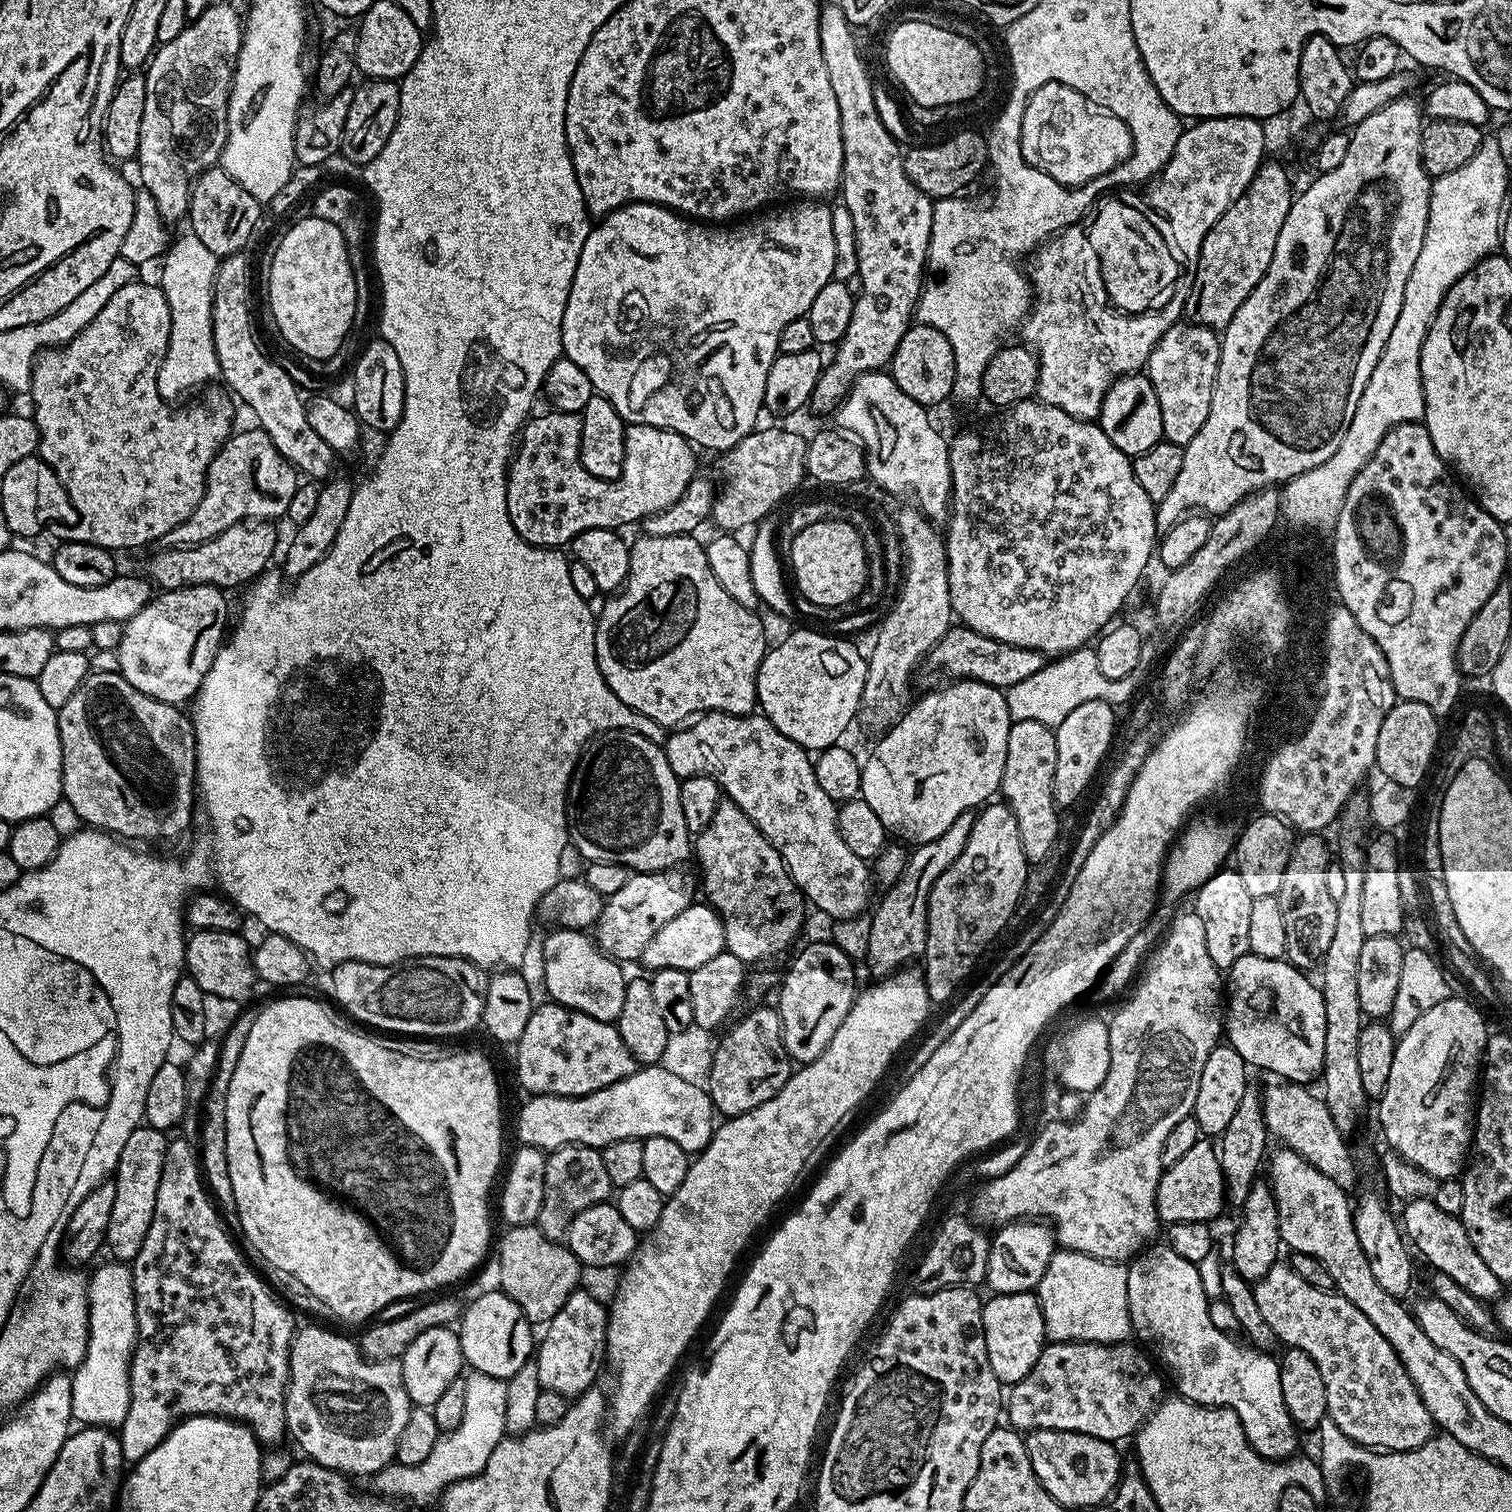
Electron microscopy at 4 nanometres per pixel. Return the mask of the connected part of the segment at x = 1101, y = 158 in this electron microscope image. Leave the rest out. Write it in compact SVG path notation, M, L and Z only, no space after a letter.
M1050 78L1042 80L1038 86L1032 88L1032 100L1024 104L1024 116L1018 124L1018 156L1028 158L1032 164L1048 170L1056 178L1068 184L1082 184L1082 186L1091 186L1092 183L1110 176L1112 172L1120 170L1124 164L1124 156L1118 156L1118 142L1114 138L1114 132L1132 132L1132 126L1124 116L1120 116L1114 108L1096 102L1090 98L1086 92L1074 86L1070 90L1066 82L1054 82Z

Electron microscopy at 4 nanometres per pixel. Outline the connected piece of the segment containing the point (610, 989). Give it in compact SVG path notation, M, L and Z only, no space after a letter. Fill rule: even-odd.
M569 928L549 931L544 940L544 988L558 1004L613 1023L622 1014L622 998L626 975L619 963L604 955L595 939L587 931L575 932Z

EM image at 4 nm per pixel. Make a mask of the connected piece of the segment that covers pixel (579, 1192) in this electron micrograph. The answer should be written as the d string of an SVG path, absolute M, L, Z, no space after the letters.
M565 1144L563 1148L547 1153L542 1210L537 1214L535 1223L546 1238L563 1241L572 1219L592 1204L605 1203L613 1192L606 1166L602 1166L600 1149L587 1148L585 1144Z

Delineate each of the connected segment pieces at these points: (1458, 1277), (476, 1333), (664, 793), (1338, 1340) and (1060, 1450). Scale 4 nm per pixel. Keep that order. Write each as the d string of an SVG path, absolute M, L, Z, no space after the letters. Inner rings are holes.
M1431 1199L1410 1200L1403 1208L1402 1232L1407 1243L1417 1253L1420 1251L1425 1262L1433 1264L1435 1271L1449 1275L1458 1286L1462 1286L1462 1289L1480 1301L1492 1302L1501 1295L1502 1282L1496 1277L1494 1270L1490 1270L1490 1266L1482 1262L1482 1254L1474 1250L1474 1242L1470 1242L1470 1234L1466 1234L1466 1226L1459 1216L1446 1214L1446 1210L1438 1210Z
M502 1290L495 1291L482 1293L469 1308L467 1305L463 1309L458 1321L458 1335L460 1345L462 1346L462 1354L464 1355L464 1363L469 1369L481 1372L482 1374L490 1374L499 1380L508 1381L512 1375L522 1369L523 1364L527 1360L533 1359L534 1336L532 1340L532 1332L534 1332L534 1326L505 1292Z
M617 730L614 732L601 732L599 736L592 737L584 745L584 751L581 752L579 760L576 761L576 768L572 772L572 780L568 784L568 798L569 801L566 805L568 809L568 839L571 847L573 849L576 847L585 856L585 861L618 862L633 873L664 872L667 868L678 868L687 865L687 860L690 860L690 857L693 855L694 840L686 826L686 818L682 814L680 780L674 774L674 770L670 770L670 762L666 758L663 747L650 742L646 738L642 738L642 734Z
M1277 1262L1264 1277L1255 1281L1254 1291L1258 1310L1262 1310L1262 1318L1266 1318L1270 1330L1274 1330L1277 1341L1290 1348L1306 1350L1306 1354L1314 1358L1326 1386L1327 1419L1332 1420L1346 1438L1369 1450L1404 1452L1422 1446L1434 1435L1430 1410L1426 1410L1426 1402L1422 1402L1410 1374L1406 1374L1406 1366L1402 1366L1398 1354L1394 1354L1394 1346L1378 1334L1374 1322L1370 1322L1354 1302L1337 1291L1327 1292L1310 1286L1310 1282L1294 1274L1288 1262Z
M1039 1428L1024 1436L1026 1454L1030 1454L1030 1466L1038 1474L1038 1482L1061 1506L1061 1509L1084 1508L1090 1510L1095 1504L1103 1504L1113 1495L1120 1483L1122 1467L1117 1445L1110 1440L1099 1440L1077 1432L1059 1432Z

